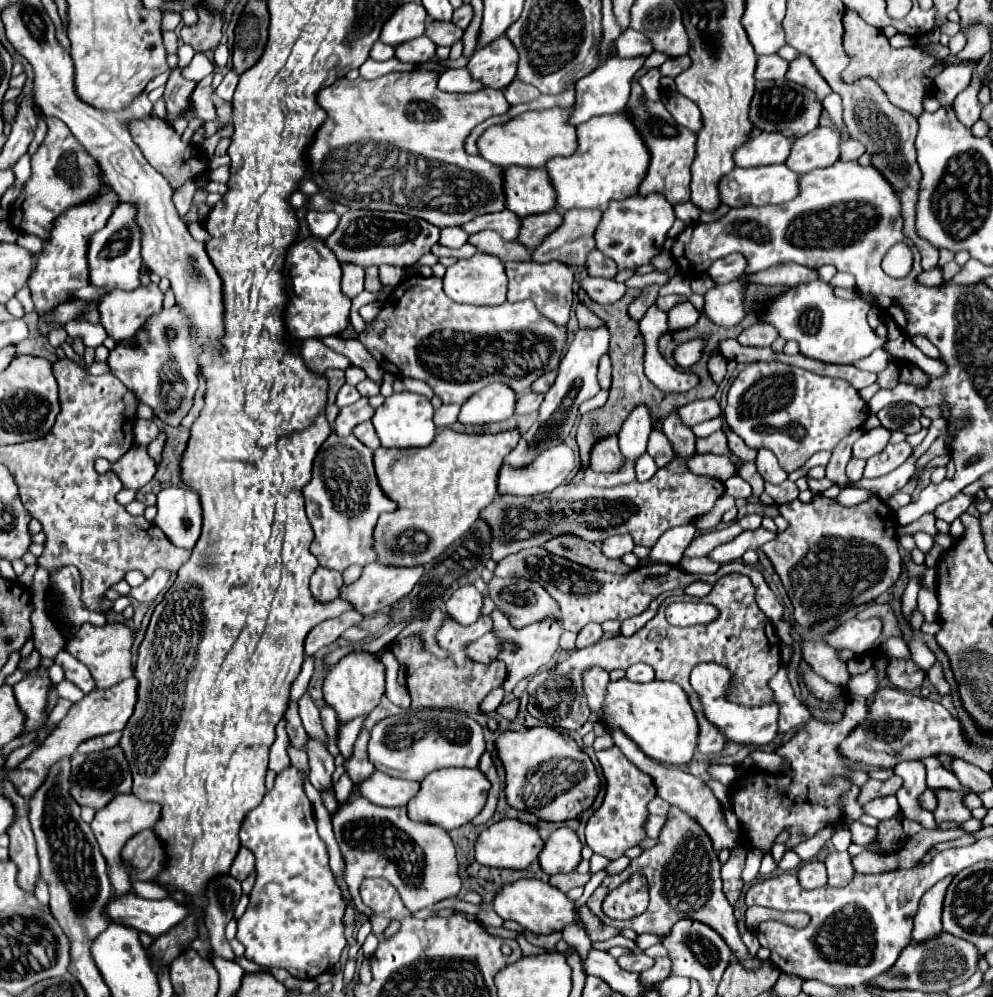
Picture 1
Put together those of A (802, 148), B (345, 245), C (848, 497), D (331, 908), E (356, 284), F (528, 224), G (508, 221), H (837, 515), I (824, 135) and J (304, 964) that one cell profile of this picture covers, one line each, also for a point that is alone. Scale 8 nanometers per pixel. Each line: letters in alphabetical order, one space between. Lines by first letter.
A I
B
C
D J
E
F
G
H

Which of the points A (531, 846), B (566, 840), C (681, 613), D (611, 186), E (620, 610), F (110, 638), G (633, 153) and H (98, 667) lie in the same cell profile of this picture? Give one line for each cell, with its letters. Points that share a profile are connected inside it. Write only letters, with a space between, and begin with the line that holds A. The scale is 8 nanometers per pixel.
A
B
C
D G
E
F H

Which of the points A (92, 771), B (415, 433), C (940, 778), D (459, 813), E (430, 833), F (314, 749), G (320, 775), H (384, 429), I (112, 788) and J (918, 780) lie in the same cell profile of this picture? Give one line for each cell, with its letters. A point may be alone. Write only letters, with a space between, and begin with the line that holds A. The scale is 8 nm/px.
A I
B H
C
D
E
F G
J

